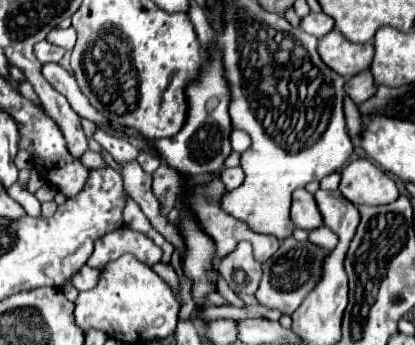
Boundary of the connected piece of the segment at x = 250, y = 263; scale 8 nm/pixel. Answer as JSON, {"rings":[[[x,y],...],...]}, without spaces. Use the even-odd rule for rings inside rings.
{"rings":[[[240,241],[230,255],[220,259],[218,271],[222,279],[228,283],[228,287],[238,295],[240,293],[254,295],[256,285],[262,277],[260,263],[254,259],[252,245],[248,241]]]}

